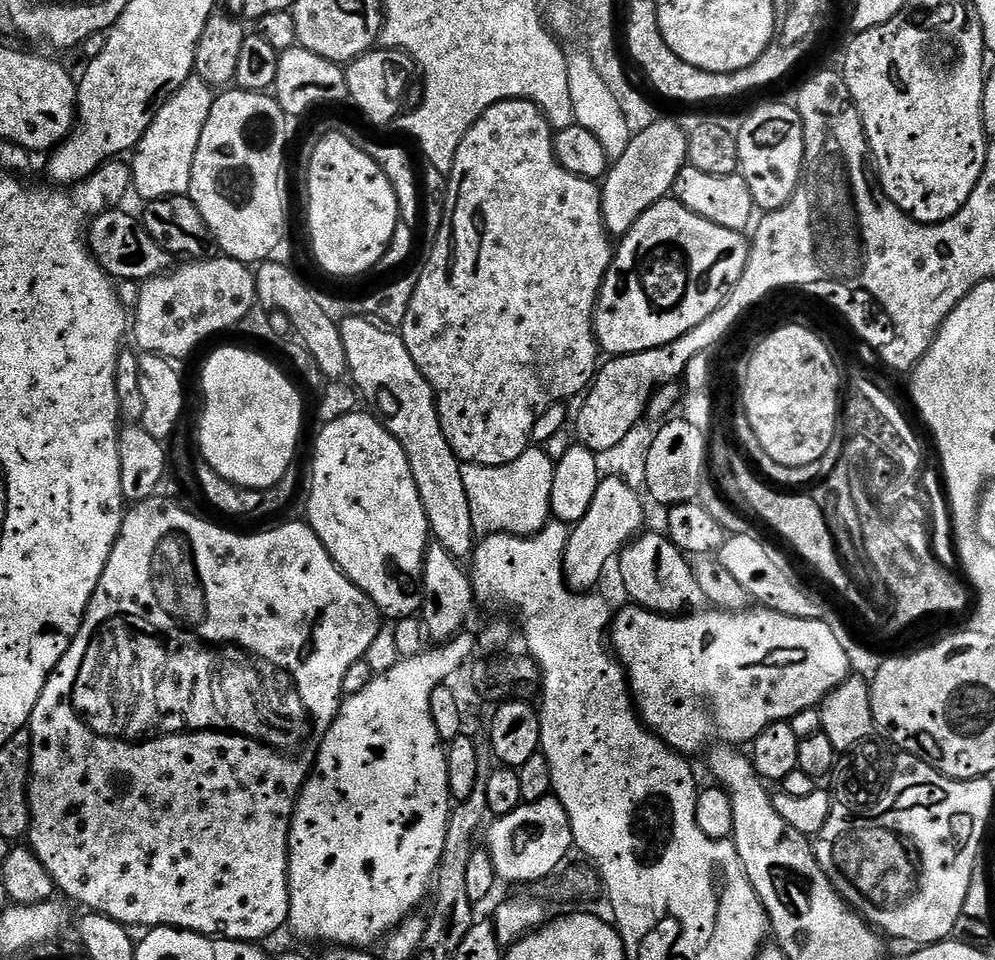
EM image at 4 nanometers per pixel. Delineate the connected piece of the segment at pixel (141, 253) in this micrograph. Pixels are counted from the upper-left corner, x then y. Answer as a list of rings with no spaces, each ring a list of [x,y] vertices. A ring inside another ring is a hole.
[[[105,210],[99,216],[91,217],[86,228],[86,243],[100,267],[109,277],[121,280],[143,282],[160,276],[173,267],[173,257],[144,229],[143,223],[128,212]]]

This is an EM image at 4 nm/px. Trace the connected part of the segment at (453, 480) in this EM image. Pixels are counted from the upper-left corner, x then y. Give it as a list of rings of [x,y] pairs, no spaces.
[[[349,315],[347,319],[343,321],[342,331],[351,383],[363,399],[365,396],[376,407],[375,415],[382,421],[384,429],[402,446],[426,510],[431,539],[457,562],[471,561],[478,533],[470,518],[466,486],[462,486],[462,461],[454,454],[450,442],[446,442],[430,382],[426,382],[414,358],[410,358],[403,335],[364,316]]]

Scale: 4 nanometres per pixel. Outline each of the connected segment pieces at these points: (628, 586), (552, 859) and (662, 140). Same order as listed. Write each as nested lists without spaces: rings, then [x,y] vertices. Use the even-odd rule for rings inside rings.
[[[647,532],[635,537],[618,557],[620,580],[632,599],[629,601],[661,614],[683,613],[687,604],[692,610],[703,609],[706,601],[702,586],[698,586],[698,578],[689,557],[679,548],[675,548],[667,535],[660,533],[659,536],[656,532]]]
[[[555,798],[523,803],[518,810],[493,819],[488,828],[486,847],[501,881],[508,884],[532,884],[544,880],[573,851],[570,818]]]
[[[659,120],[650,126],[650,128],[644,130],[644,132],[633,135],[626,148],[626,152],[624,152],[618,160],[613,161],[613,164],[609,167],[602,182],[600,209],[603,212],[603,222],[609,235],[618,238],[623,237],[623,235],[632,228],[634,222],[636,222],[650,206],[665,199],[673,191],[677,176],[681,169],[687,165],[687,161],[688,135],[672,122]]]

